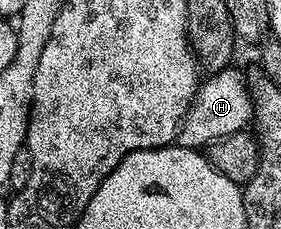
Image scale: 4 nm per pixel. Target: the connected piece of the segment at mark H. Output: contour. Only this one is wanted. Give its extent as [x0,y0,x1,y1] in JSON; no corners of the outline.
[175,66,252,149]

